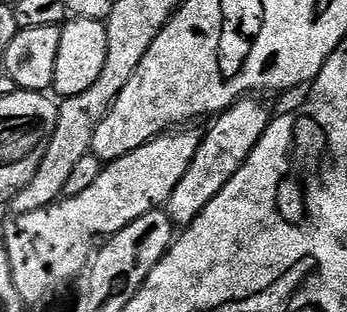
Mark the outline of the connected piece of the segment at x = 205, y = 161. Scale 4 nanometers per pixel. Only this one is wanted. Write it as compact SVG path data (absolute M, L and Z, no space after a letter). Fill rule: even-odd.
M259 98L241 99L230 108L218 113L210 121L211 129L207 133L205 131L202 133L199 149L197 154L193 154L193 162L189 162L189 170L185 170L185 178L177 182L177 190L173 190L165 205L165 210L175 225L192 224L197 214L201 214L201 210L205 210L205 206L209 206L209 202L213 202L213 198L221 194L229 178L233 178L233 174L241 170L241 166L249 158L257 142L261 142L273 116L263 109L261 101L255 99Z

